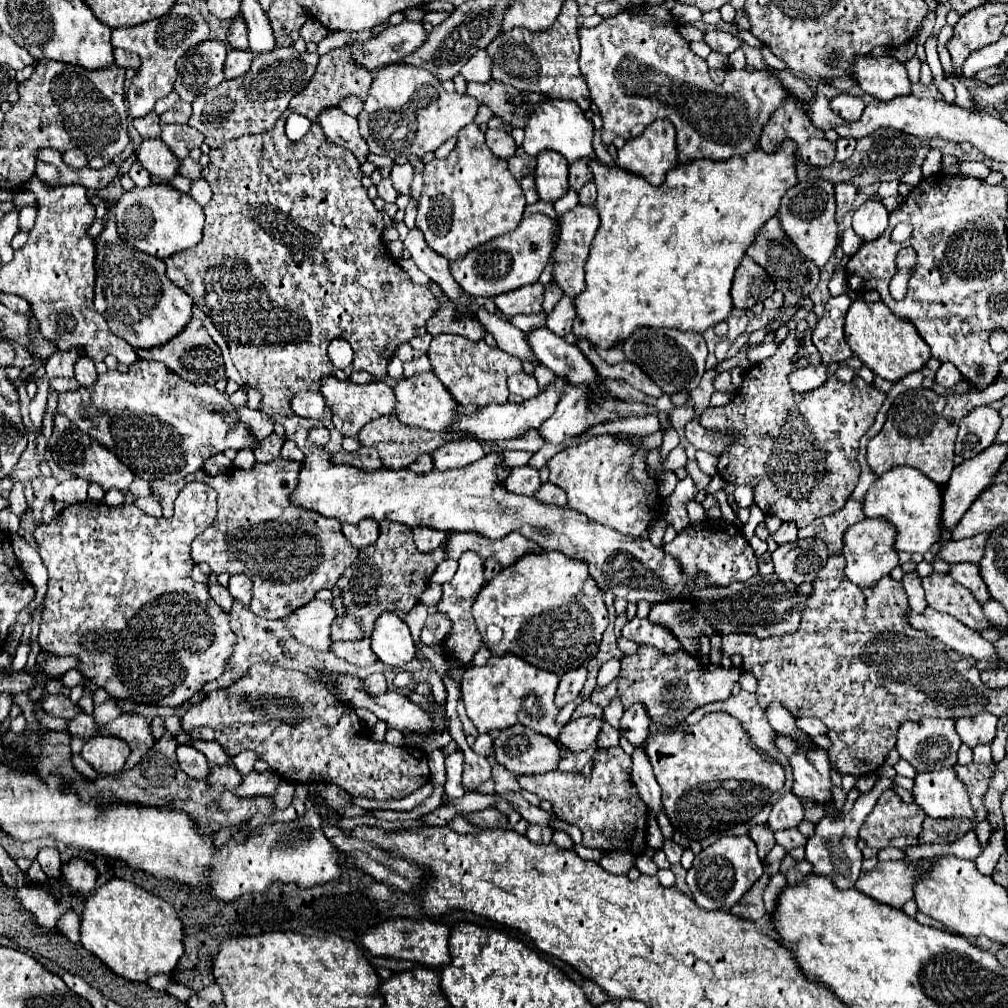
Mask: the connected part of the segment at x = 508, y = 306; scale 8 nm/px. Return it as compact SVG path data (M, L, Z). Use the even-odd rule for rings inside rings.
M532 283L514 291L508 291L506 295L498 295L496 307L508 315L530 315L530 313L540 313L542 311L542 301L544 301L544 285L542 283Z

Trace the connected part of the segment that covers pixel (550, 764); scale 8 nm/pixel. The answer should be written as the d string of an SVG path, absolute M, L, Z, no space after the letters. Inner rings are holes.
M514 725L494 733L494 757L510 773L526 775L556 769L562 751L548 735Z

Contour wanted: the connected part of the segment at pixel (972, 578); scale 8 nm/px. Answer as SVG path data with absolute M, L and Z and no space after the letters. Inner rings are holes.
M954 563L950 567L950 575L962 583L964 587L968 587L972 591L972 595L980 601L980 603L986 603L990 599L990 593L988 593L988 587L986 583L982 581L980 577L980 569L978 565L974 563Z

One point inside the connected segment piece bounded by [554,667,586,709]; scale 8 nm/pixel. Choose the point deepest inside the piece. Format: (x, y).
(571, 683)

